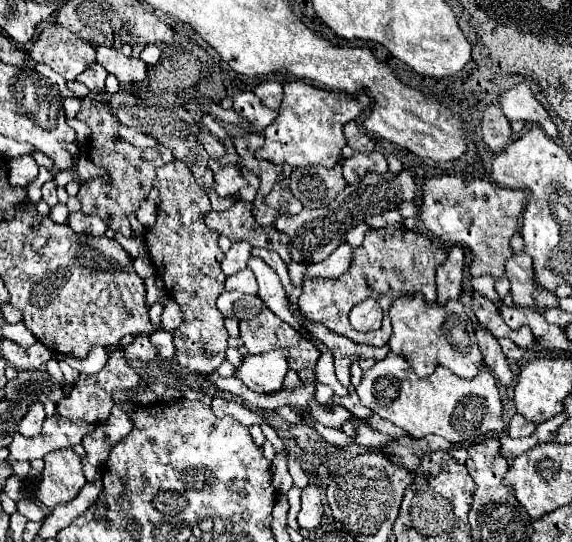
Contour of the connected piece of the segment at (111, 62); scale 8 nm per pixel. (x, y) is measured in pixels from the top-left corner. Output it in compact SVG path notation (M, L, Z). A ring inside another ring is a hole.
M100 45L96 47L96 63L104 65L104 69L120 79L120 83L136 83L142 81L148 73L148 65L138 57L126 57L116 47Z

